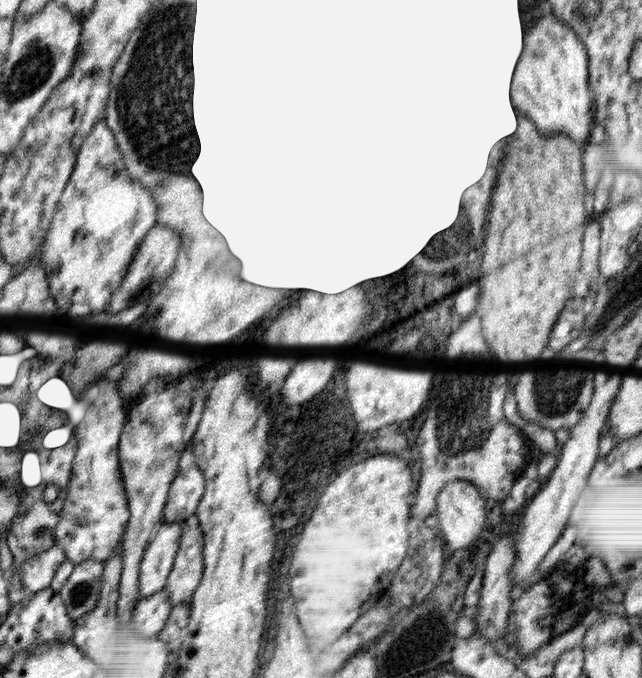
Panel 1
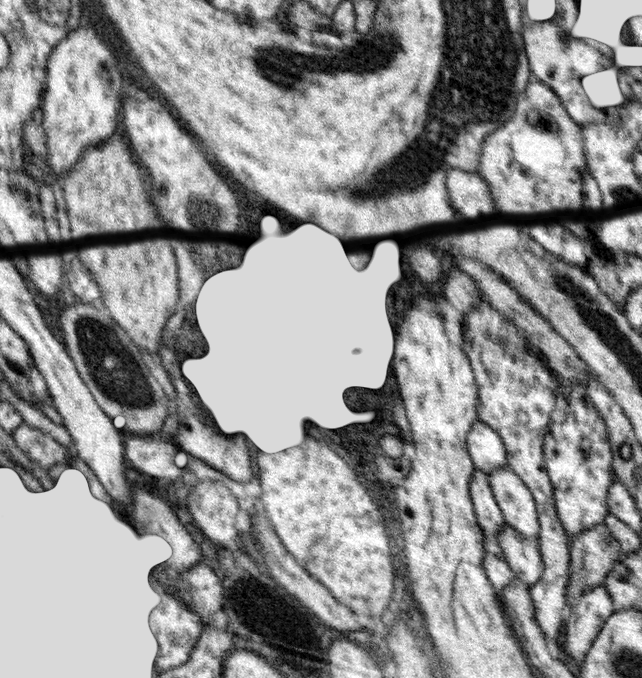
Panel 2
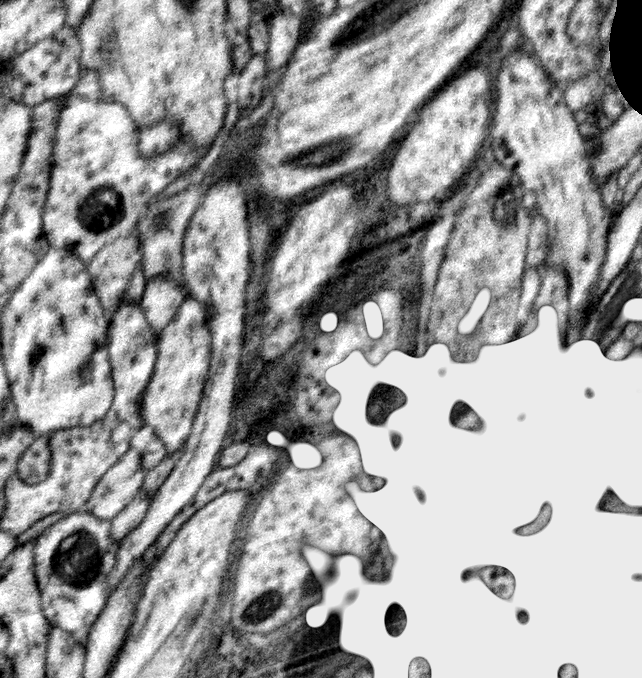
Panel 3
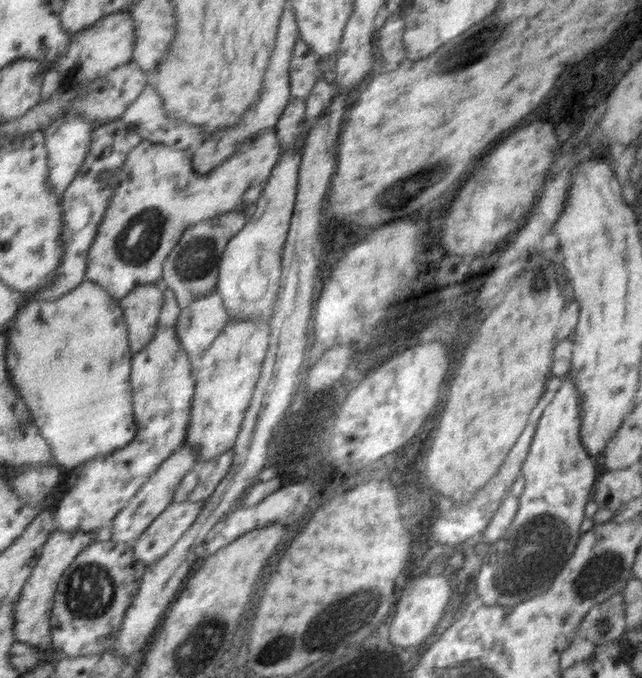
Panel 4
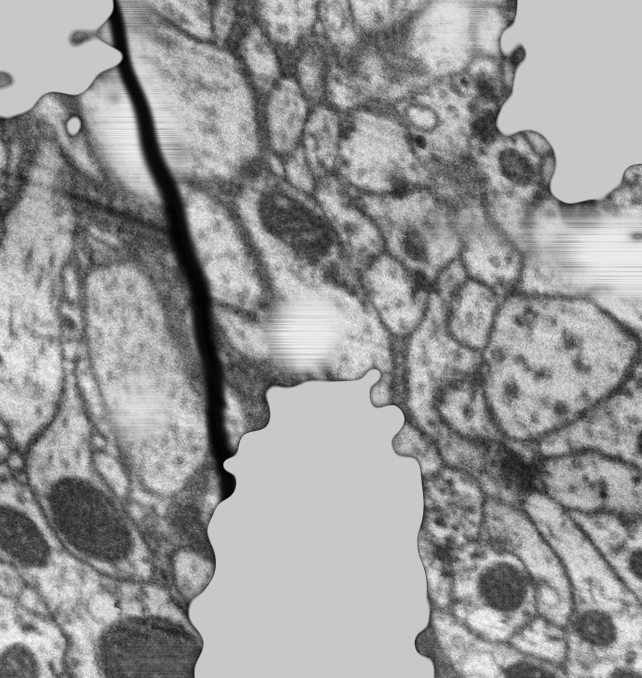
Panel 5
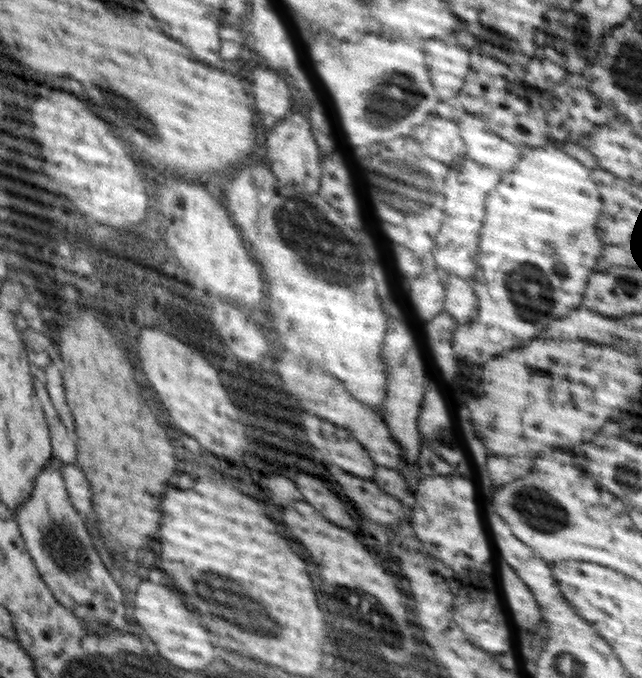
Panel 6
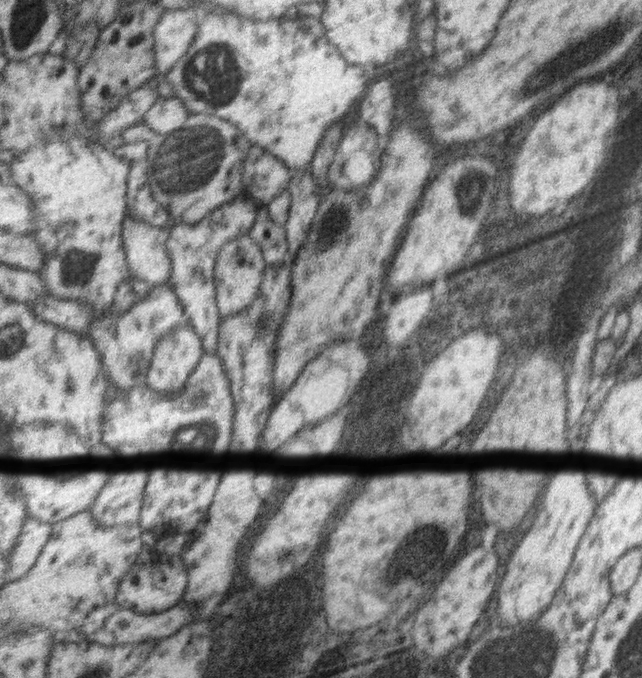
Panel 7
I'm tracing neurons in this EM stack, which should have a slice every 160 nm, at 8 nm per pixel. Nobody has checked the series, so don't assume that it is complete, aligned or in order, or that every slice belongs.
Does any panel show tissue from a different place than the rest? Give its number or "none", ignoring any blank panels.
none

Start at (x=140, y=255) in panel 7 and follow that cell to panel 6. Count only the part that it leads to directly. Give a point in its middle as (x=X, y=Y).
(x=424, y=299)

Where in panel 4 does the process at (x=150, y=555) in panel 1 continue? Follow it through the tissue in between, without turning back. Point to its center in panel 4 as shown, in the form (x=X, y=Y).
(x=130, y=524)

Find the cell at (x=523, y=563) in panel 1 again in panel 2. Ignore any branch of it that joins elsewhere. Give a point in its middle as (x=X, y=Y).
(x=95, y=439)

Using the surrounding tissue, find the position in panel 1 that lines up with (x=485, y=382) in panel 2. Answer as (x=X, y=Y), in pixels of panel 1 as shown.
(x=187, y=425)

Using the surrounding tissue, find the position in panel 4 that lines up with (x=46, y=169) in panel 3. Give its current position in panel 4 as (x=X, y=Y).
(x=88, y=194)

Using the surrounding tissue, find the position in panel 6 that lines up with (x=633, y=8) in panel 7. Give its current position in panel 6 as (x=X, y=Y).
(x=5, y=18)

